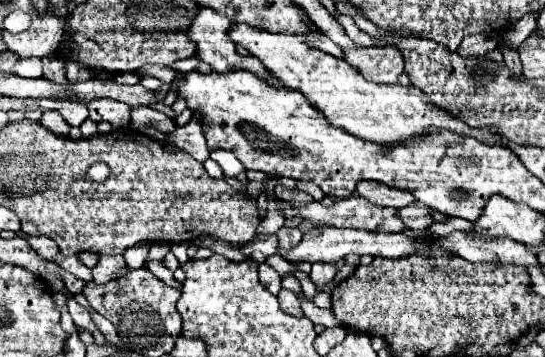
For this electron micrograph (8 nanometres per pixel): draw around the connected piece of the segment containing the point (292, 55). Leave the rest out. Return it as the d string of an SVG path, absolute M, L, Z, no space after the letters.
M231 23L227 33L237 45L257 57L285 87L301 91L315 107L319 107L319 111L325 113L331 125L341 127L359 139L395 145L409 137L423 135L427 127L449 129L465 137L485 137L489 143L499 143L503 139L489 129L473 129L465 125L459 117L435 107L427 95L413 85L377 85L363 79L363 75L359 75L359 71L355 71L355 67L351 67L345 59L337 59L307 45L301 35L275 35L245 23Z

